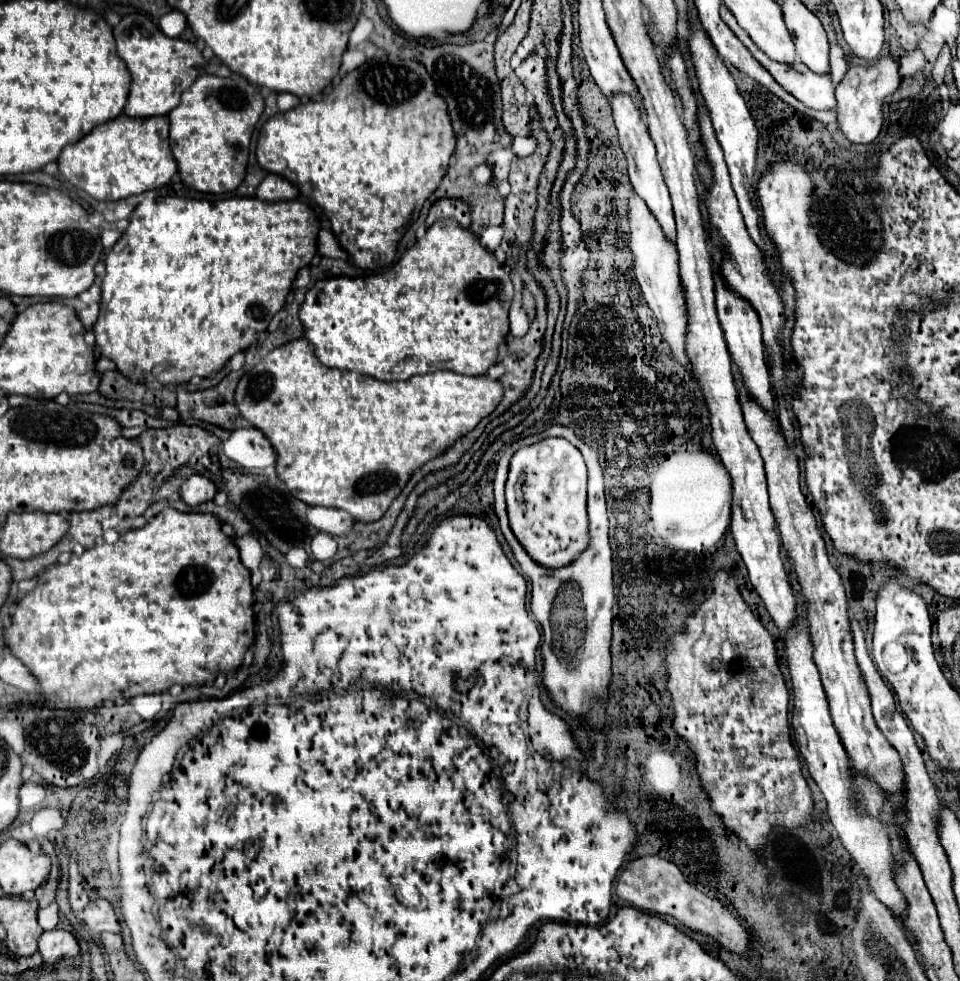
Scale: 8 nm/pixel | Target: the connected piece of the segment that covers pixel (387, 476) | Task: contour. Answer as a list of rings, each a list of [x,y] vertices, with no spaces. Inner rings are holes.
[[[304,338],[274,348],[258,366],[246,372],[236,386],[238,412],[264,436],[268,436],[276,452],[276,474],[284,484],[288,484],[290,494],[308,506],[346,510],[356,522],[364,524],[382,518],[390,502],[406,486],[410,474],[424,462],[444,452],[448,444],[454,444],[460,436],[468,434],[496,408],[498,402],[500,382],[488,380],[486,376],[462,376],[450,370],[440,370],[424,376],[412,376],[406,382],[380,382],[356,372],[332,370],[316,360]],[[336,456],[358,458],[350,458],[350,462],[348,458],[342,458],[336,472]]]

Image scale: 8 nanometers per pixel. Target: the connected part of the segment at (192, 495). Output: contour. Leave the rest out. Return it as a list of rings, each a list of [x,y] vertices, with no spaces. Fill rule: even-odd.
[[[190,476],[180,488],[182,500],[192,508],[202,502],[212,500],[214,494],[216,494],[216,486],[210,480],[206,480],[204,476]]]

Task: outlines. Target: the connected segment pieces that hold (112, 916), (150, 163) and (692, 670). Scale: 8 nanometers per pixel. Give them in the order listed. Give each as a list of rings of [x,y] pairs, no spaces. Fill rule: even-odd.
[[[92,900],[82,912],[82,922],[88,930],[96,934],[102,934],[102,932],[118,934],[120,932],[120,922],[116,918],[116,912],[106,900]]]
[[[120,114],[96,126],[80,142],[66,146],[58,158],[58,172],[66,182],[76,184],[100,202],[112,202],[164,186],[176,174],[176,162],[172,160],[168,144],[168,118],[154,116],[130,120]]]
[[[720,572],[714,578],[714,594],[688,618],[684,634],[676,634],[666,652],[668,690],[674,700],[674,728],[688,740],[696,754],[696,770],[702,788],[712,800],[712,810],[722,816],[726,828],[734,830],[748,848],[762,852],[766,834],[774,824],[800,826],[810,822],[812,798],[802,776],[798,750],[790,740],[788,688],[776,660],[776,646],[770,632],[754,618],[738,592],[736,580]]]

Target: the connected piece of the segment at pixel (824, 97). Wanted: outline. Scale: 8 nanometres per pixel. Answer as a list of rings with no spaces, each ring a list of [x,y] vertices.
[[[720,8],[720,14],[722,14],[722,18],[724,18],[724,22],[732,28],[732,32],[738,36],[738,40],[752,52],[752,56],[774,76],[774,80],[784,88],[784,90],[788,90],[794,98],[798,98],[804,106],[808,106],[808,108],[814,108],[814,110],[832,110],[832,108],[836,108],[836,98],[834,98],[834,84],[832,84],[832,78],[830,78],[830,74],[824,74],[824,76],[816,76],[812,70],[808,70],[808,68],[792,68],[792,66],[788,66],[788,64],[780,64],[780,62],[774,62],[774,60],[770,60],[752,40],[750,40],[750,36],[748,36],[748,32],[746,30],[742,30],[740,26],[738,26],[738,22],[736,22],[736,18],[732,16],[732,12],[728,10],[728,8]]]

